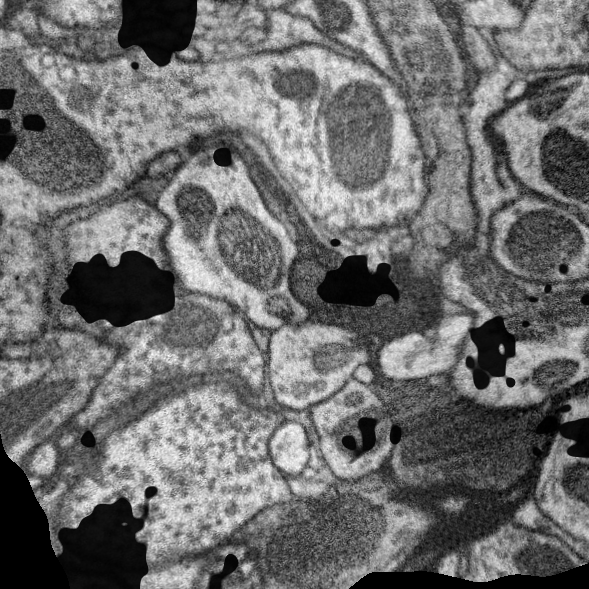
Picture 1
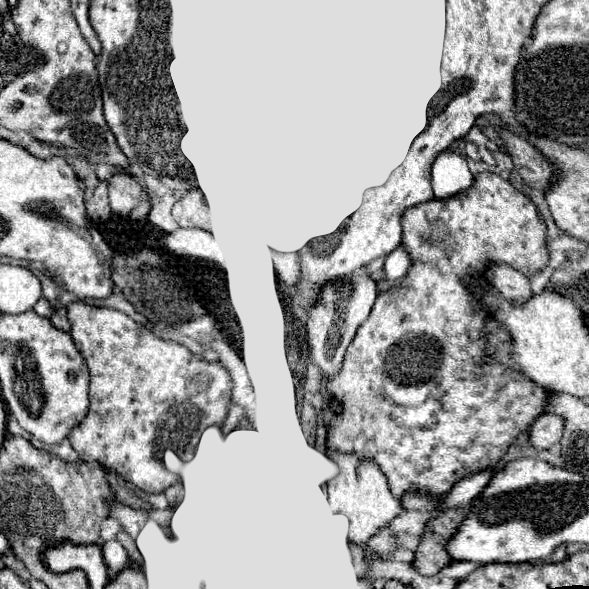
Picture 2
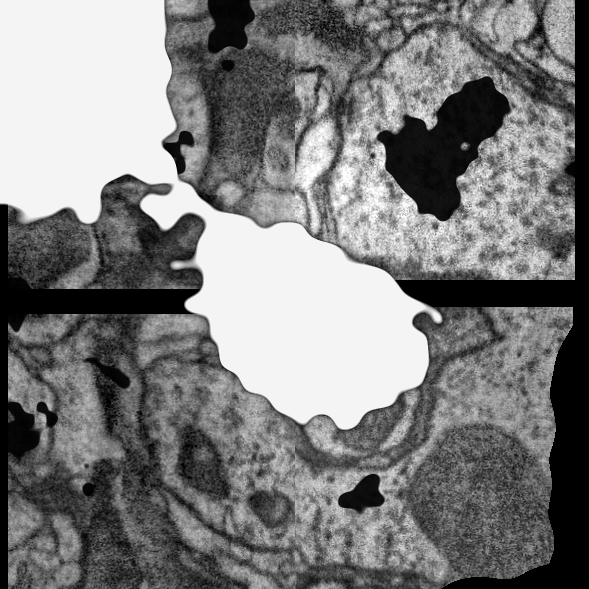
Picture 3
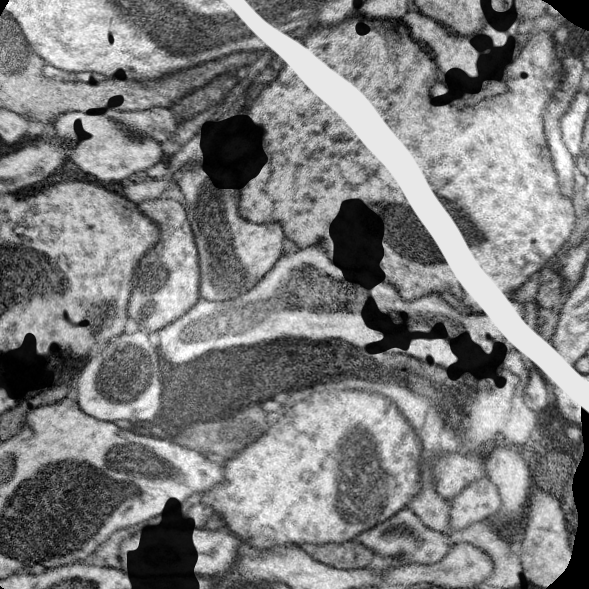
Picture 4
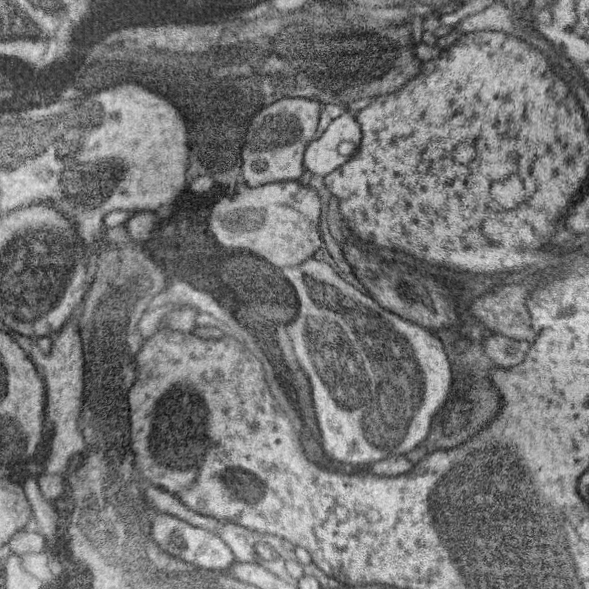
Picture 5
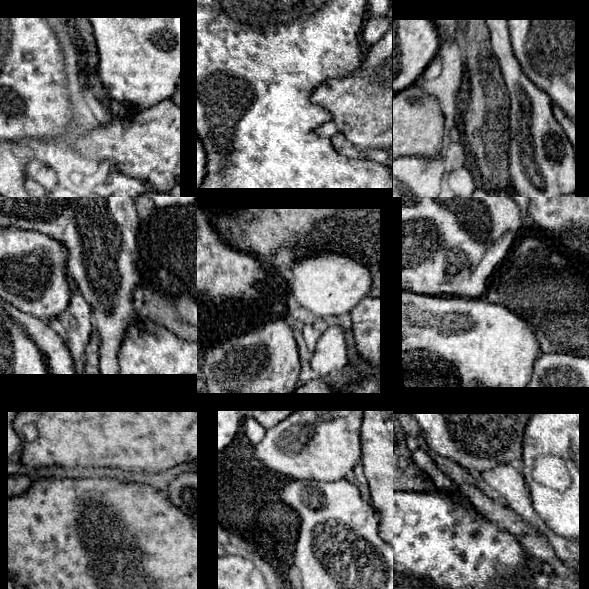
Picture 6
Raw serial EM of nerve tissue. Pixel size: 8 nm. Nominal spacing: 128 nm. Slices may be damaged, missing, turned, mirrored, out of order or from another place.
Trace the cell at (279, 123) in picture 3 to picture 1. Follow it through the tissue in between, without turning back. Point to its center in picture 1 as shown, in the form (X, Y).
(352, 427)

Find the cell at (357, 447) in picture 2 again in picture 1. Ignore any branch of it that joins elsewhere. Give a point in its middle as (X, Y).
(167, 335)

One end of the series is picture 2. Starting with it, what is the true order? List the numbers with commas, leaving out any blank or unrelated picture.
2, 4, 6, 1, 5, 3

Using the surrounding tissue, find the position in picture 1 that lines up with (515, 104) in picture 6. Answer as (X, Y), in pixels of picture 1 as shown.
(394, 57)

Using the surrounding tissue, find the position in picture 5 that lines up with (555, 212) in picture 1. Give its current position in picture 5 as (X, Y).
(5, 323)

